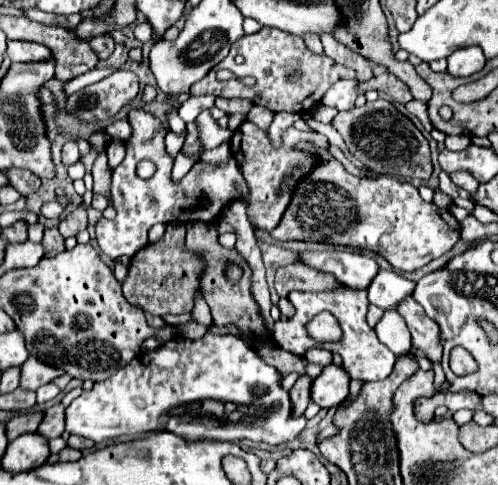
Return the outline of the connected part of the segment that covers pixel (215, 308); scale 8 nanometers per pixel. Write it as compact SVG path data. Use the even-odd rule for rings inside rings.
M188 222L188 234L186 234L186 246L188 250L200 254L202 262L204 262L204 272L200 276L200 290L202 290L202 296L206 300L206 304L210 306L210 312L212 312L212 320L216 326L228 326L228 324L234 324L238 330L240 330L240 336L242 338L250 338L254 344L252 348L260 348L260 358L274 366L280 374L280 378L288 376L290 372L296 372L298 376L304 376L306 374L306 360L302 360L300 356L294 356L294 354L288 354L286 350L282 350L280 346L276 346L276 342L272 340L266 324L264 324L264 318L260 314L260 306L258 302L254 300L252 296L252 270L248 266L248 262L245 262L242 256L237 252L235 248L224 248L220 242L218 242L218 230L216 230L216 224L214 222ZM228 262L236 262L239 264L244 274L242 274L242 280L240 282L230 282L226 276L224 276L224 270Z

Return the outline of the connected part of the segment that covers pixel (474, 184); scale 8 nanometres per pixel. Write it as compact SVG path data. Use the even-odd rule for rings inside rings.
M458 171L450 173L449 176L453 183L470 194L474 194L478 189L479 182L469 172Z

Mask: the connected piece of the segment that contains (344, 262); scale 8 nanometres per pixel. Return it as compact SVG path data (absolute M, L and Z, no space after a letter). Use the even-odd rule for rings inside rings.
M346 247L340 250L333 248L322 252L304 252L300 254L300 260L312 268L332 272L338 282L354 290L366 290L380 270L370 256L352 252Z

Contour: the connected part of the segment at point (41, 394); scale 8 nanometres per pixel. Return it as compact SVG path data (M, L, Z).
M50 382L50 384L40 386L40 388L36 390L36 394L38 394L38 404L44 404L44 402L48 402L48 400L54 400L54 398L60 394L60 388Z

